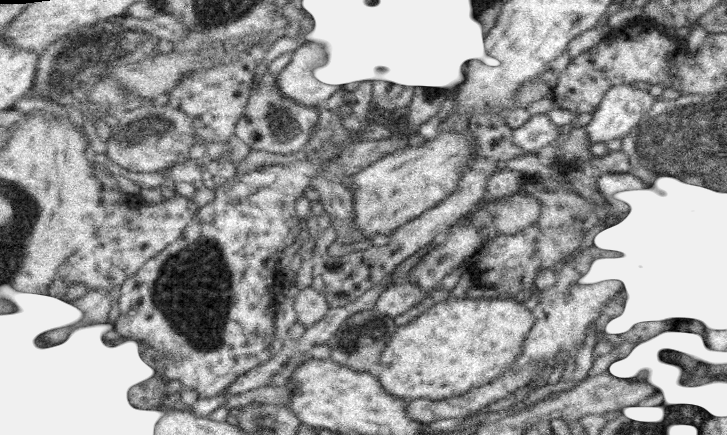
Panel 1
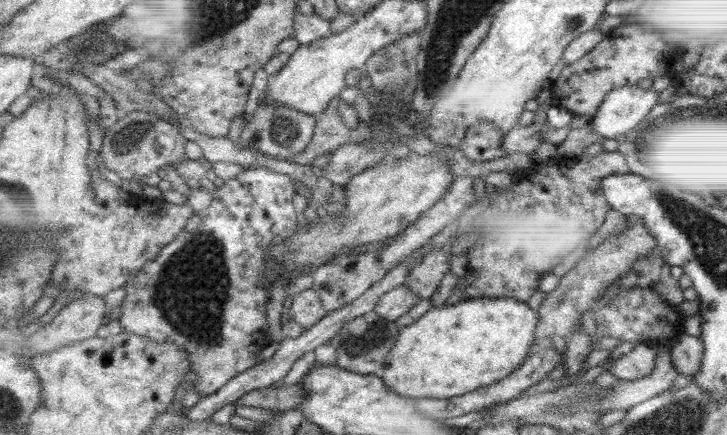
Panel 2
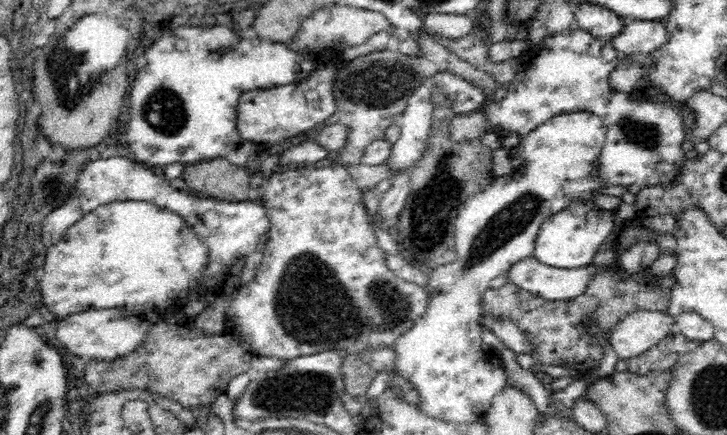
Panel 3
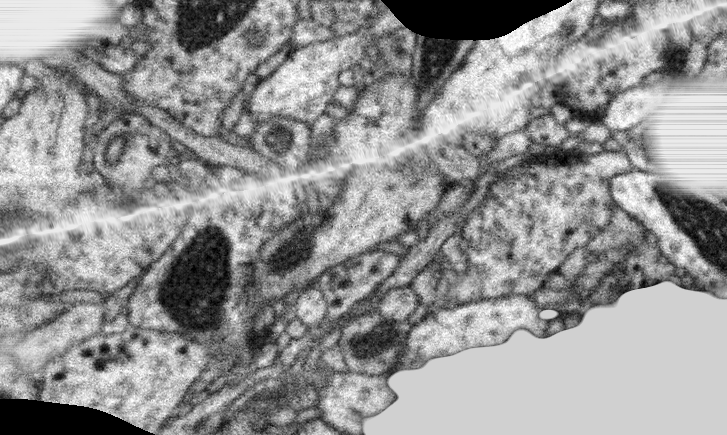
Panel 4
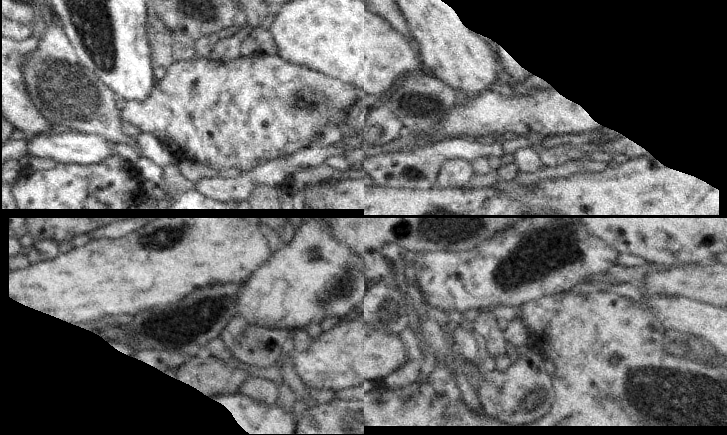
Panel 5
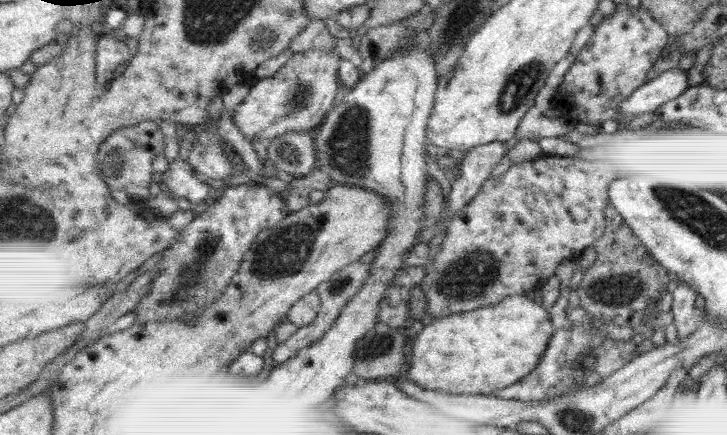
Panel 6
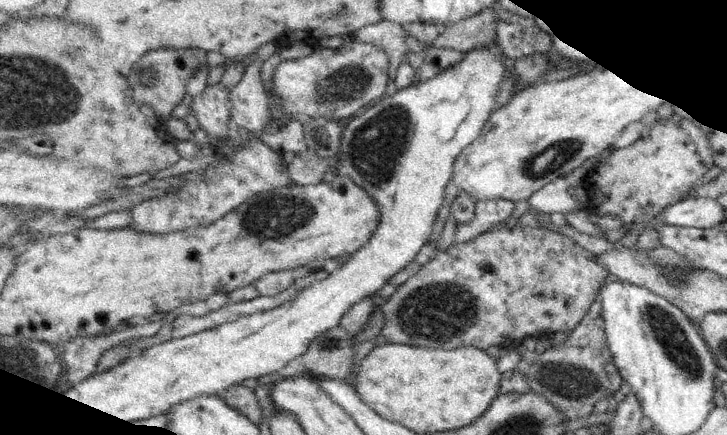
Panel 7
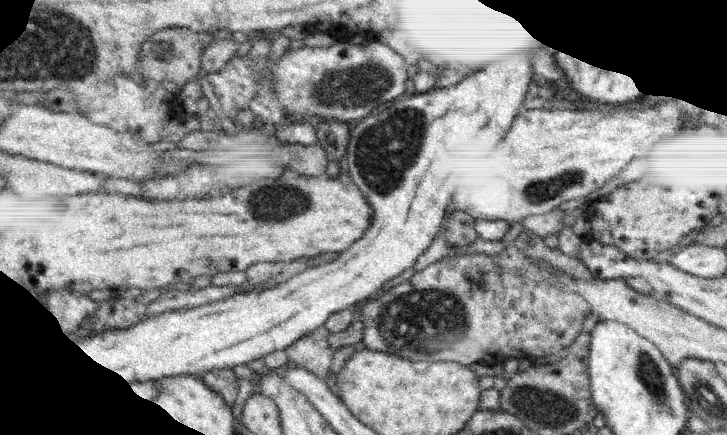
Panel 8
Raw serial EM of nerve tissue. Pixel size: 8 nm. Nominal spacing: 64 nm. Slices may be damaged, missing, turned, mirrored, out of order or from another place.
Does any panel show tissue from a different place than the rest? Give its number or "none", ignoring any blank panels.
3

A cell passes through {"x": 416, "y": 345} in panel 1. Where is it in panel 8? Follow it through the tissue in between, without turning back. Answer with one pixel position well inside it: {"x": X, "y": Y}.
{"x": 425, "y": 405}

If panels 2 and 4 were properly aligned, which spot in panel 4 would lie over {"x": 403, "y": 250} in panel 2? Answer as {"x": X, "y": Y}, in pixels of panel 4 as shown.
{"x": 408, "y": 248}

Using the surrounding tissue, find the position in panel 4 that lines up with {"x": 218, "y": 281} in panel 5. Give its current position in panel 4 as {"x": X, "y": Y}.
{"x": 448, "y": 79}

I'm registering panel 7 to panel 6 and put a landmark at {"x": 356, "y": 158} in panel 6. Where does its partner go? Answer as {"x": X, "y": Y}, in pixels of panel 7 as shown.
{"x": 379, "y": 160}

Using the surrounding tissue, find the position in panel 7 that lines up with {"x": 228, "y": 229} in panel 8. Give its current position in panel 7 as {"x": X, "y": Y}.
{"x": 231, "y": 248}

